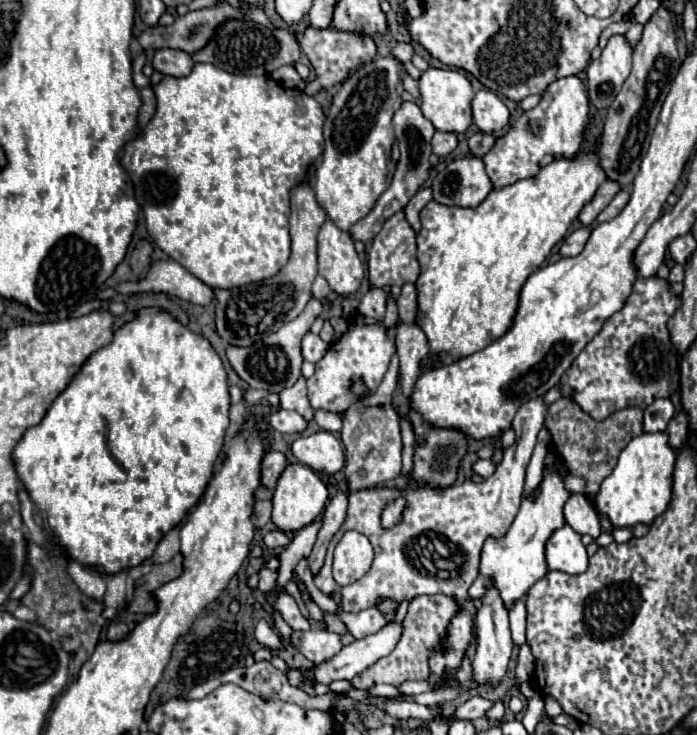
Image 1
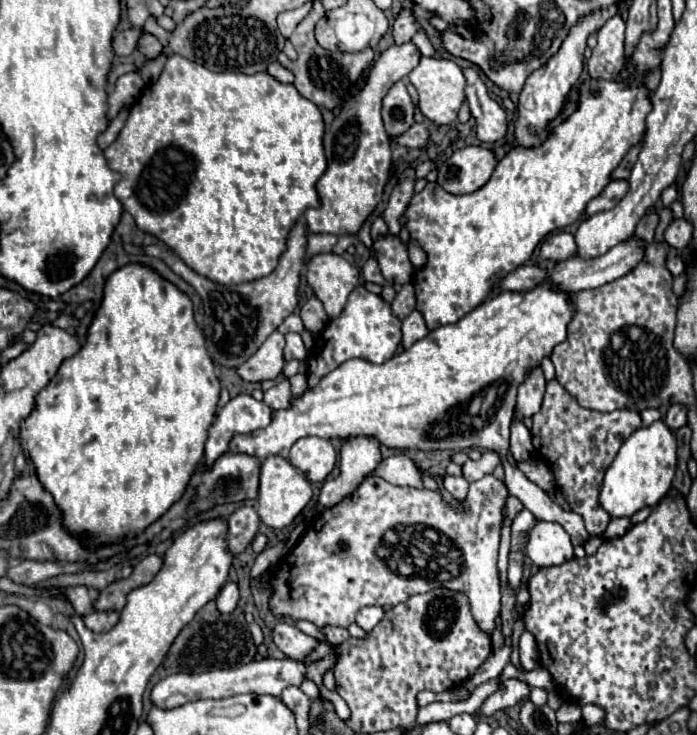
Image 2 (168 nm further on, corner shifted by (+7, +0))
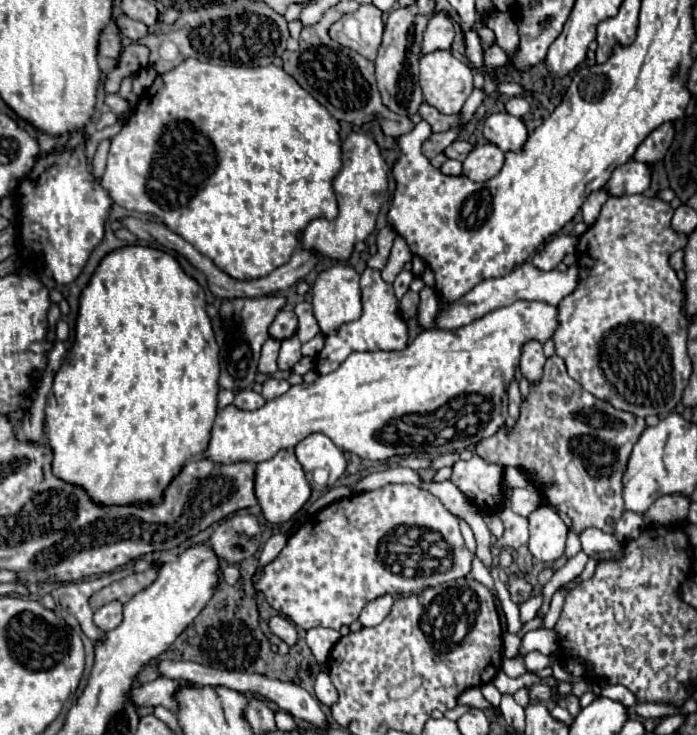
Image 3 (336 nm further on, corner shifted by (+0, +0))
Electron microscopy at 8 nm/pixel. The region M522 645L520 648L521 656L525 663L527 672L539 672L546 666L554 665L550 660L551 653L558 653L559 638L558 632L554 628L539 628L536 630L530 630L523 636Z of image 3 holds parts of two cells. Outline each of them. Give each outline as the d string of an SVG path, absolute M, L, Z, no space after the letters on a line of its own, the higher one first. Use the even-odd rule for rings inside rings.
M539 628L530 630L523 636L520 648L521 656L530 651L540 651L543 655L549 656L551 653L558 653L559 638L558 632L554 628Z
M540 651L527 652L522 658L527 672L539 672L546 666L554 665L550 656L543 655Z

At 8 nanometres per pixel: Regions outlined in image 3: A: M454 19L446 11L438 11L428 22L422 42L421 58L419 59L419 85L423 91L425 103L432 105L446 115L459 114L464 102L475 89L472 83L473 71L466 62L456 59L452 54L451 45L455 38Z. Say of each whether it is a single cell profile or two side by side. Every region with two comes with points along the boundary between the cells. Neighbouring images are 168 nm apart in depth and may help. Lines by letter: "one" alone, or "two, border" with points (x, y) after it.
A: two, border (450, 50), (438, 48), (421, 55)

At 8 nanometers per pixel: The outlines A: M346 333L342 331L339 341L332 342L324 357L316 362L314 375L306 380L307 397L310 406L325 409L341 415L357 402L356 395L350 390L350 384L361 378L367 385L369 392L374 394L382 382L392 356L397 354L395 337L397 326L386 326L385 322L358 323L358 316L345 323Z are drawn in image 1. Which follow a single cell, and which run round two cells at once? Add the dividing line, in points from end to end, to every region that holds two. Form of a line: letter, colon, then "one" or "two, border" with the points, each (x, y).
A: one

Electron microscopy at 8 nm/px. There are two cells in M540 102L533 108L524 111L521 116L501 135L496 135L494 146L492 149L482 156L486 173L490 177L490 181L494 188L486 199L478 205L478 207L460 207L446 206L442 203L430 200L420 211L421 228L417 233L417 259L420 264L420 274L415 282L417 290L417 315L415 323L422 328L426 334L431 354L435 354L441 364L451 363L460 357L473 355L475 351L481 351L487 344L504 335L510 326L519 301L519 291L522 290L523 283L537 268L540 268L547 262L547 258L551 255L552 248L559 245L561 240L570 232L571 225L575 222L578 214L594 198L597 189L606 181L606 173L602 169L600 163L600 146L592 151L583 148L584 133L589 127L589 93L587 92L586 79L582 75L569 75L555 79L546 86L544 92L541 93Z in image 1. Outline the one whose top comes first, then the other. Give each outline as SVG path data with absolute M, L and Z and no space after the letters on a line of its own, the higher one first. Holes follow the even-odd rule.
M569 75L555 79L546 86L541 93L540 102L533 108L524 111L521 116L501 135L496 135L492 149L482 156L486 173L494 188L500 189L507 185L513 185L520 179L532 178L539 173L542 167L548 165L556 158L571 159L584 146L584 133L589 127L589 93L587 92L586 79L582 75Z
M600 146L592 151L583 148L578 151L578 154L573 158L556 158L553 162L542 167L541 171L532 178L520 179L513 185L507 185L500 189L493 188L486 196L486 199L478 205L478 207L460 207L460 206L446 206L442 203L430 200L420 211L421 228L417 233L417 259L420 264L420 274L418 280L415 282L417 290L417 315L415 323L422 328L426 334L431 354L435 354L441 364L451 363L460 357L466 355L473 355L475 351L481 351L487 344L492 343L498 339L499 336L504 335L510 326L519 301L519 291L522 290L523 283L537 268L540 268L547 262L547 258L551 255L552 248L559 245L561 240L570 232L571 225L575 222L578 214L587 205L590 200L594 198L597 189L606 181L606 173L602 169L600 163Z

